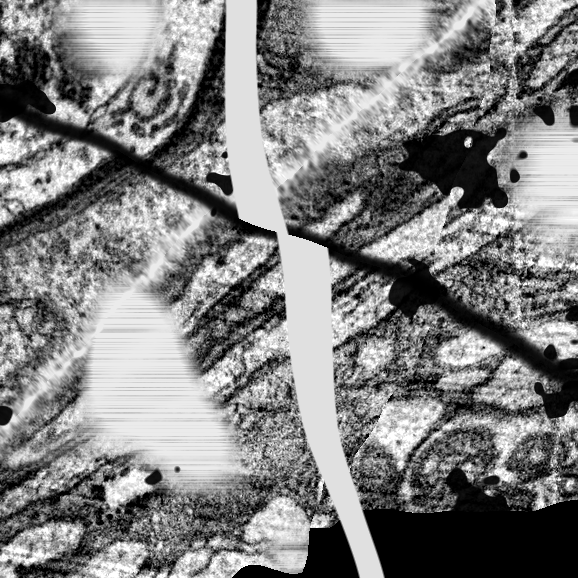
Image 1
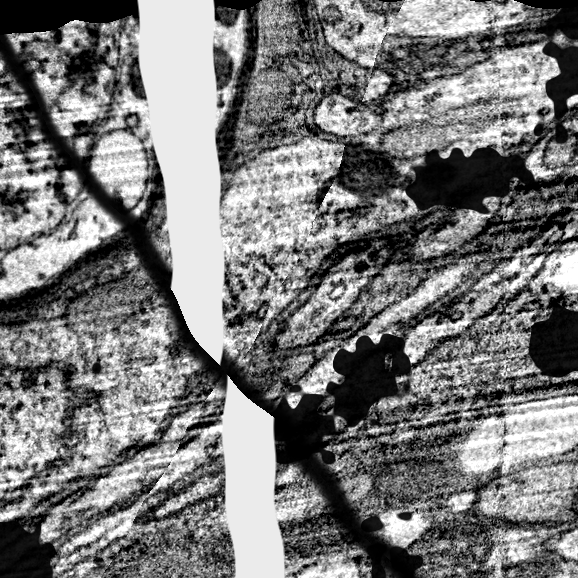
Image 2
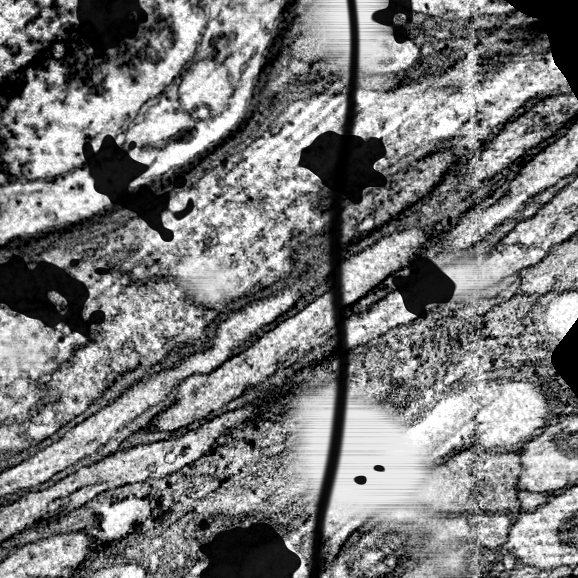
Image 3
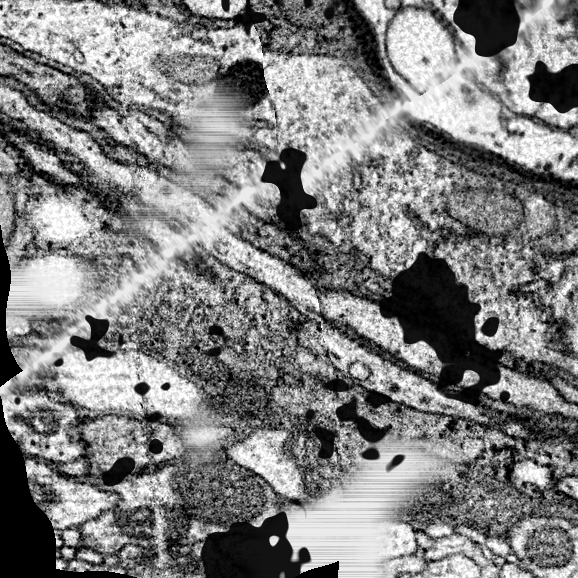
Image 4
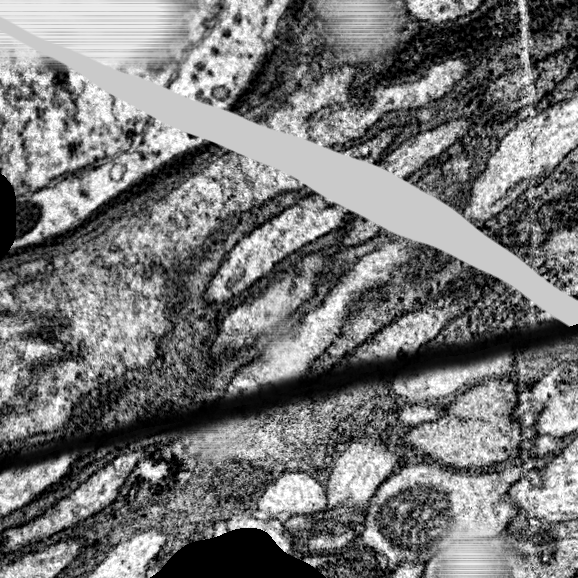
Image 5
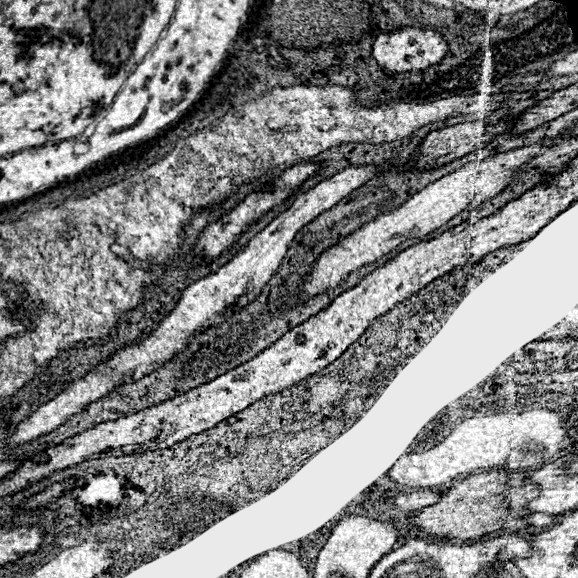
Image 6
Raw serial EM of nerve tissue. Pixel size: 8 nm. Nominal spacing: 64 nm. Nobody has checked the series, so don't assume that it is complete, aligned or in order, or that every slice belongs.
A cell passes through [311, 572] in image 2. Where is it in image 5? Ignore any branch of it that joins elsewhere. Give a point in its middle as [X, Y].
[296, 493]

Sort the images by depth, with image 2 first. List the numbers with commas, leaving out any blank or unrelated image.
2, 4, 3, 1, 6, 5

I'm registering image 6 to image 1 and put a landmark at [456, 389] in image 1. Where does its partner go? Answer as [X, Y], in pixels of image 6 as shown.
[417, 509]

